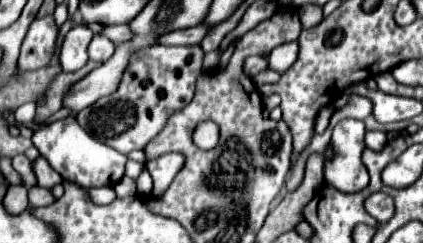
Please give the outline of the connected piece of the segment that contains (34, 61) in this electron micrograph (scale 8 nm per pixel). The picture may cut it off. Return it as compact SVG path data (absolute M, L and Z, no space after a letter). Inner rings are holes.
M52 16L36 18L30 24L30 30L22 42L20 60L18 60L20 70L30 72L48 66L56 50L56 38L58 38L58 26L54 18Z

